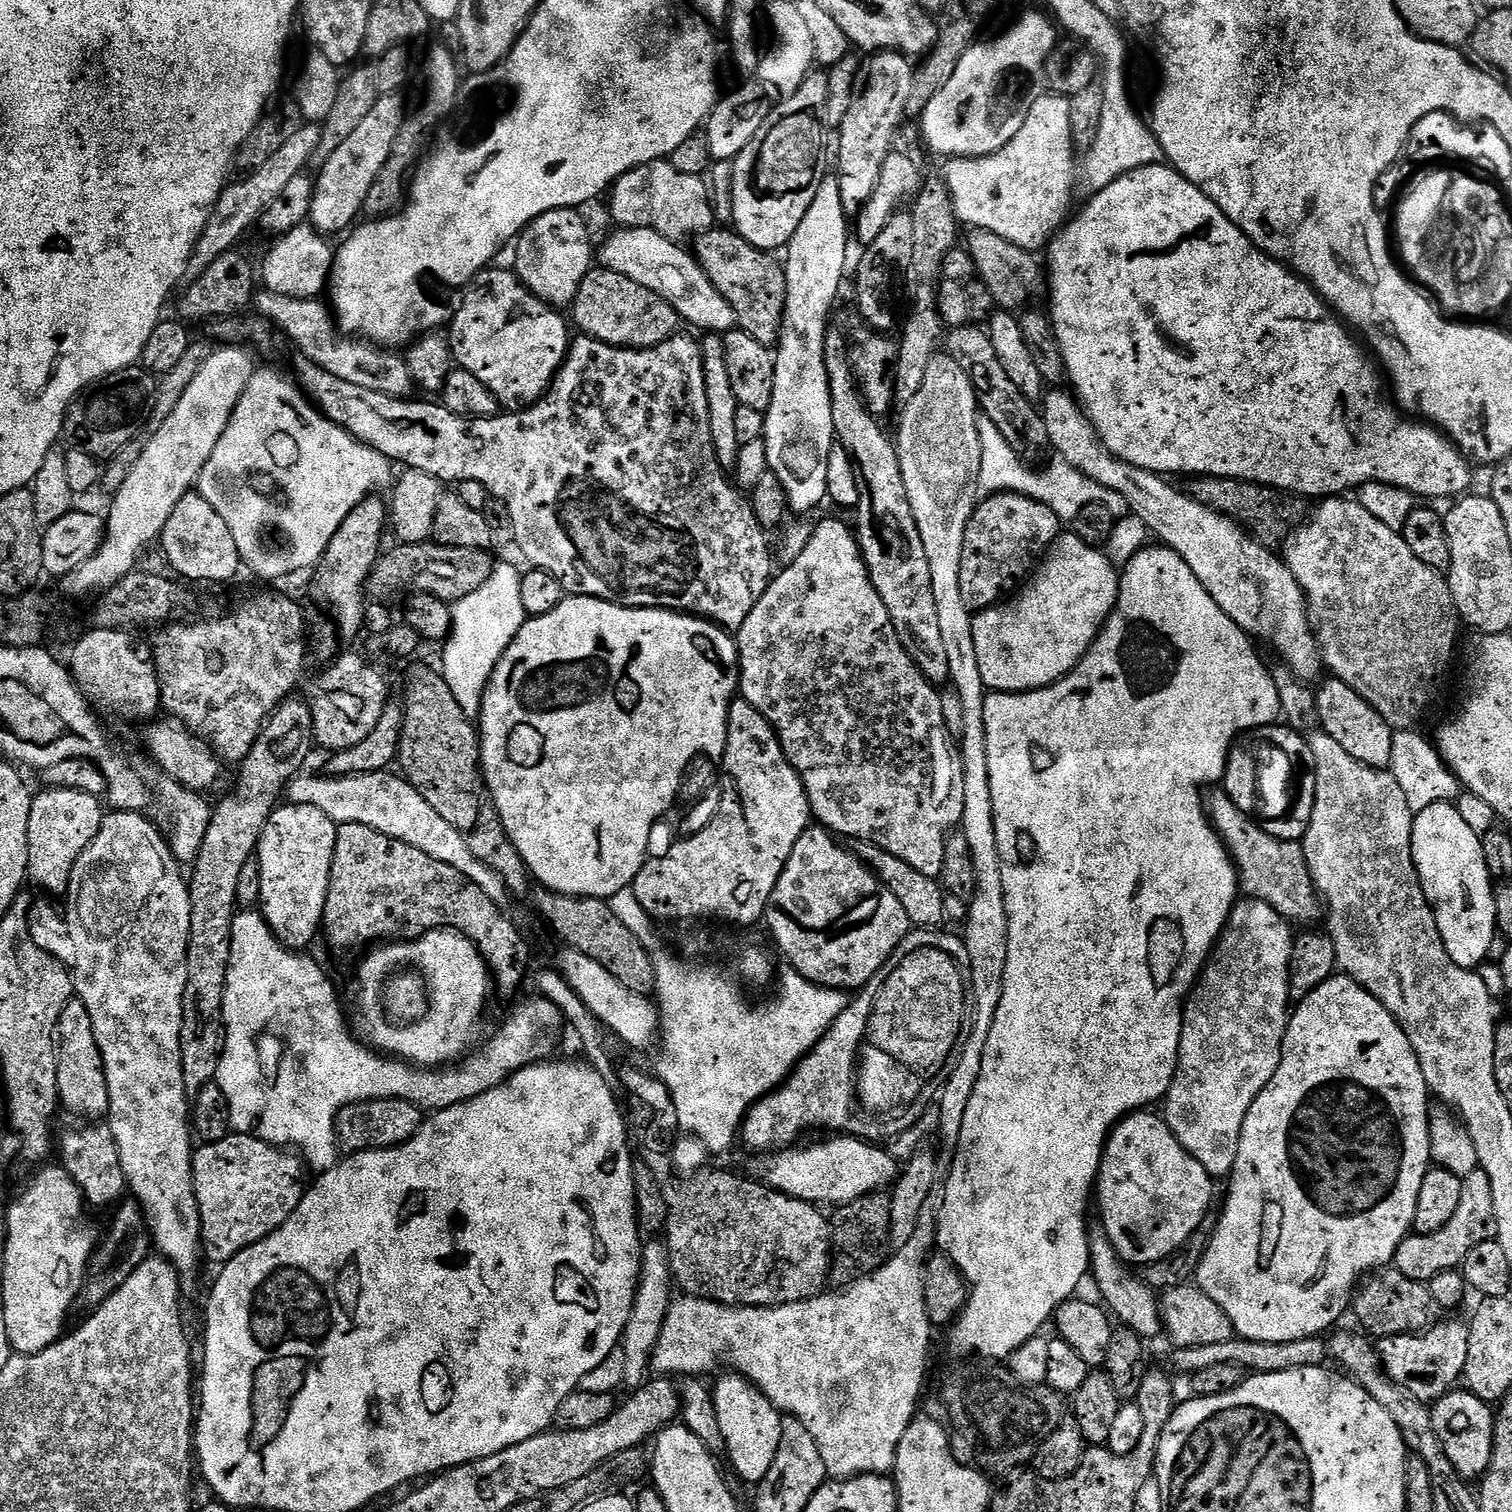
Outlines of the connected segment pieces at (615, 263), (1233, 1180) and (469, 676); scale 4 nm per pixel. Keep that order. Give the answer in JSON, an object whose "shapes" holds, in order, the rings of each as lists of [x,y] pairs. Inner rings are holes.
{"shapes":[[[[620,228],[605,242],[599,245],[598,260],[603,267],[614,270],[646,290],[654,290],[679,314],[685,325],[693,324],[696,328],[705,328],[708,334],[715,333],[716,304],[720,300],[714,282],[705,274],[704,268],[691,251],[688,252],[677,241],[666,238],[649,228]]],[[[1333,974],[1318,990],[1299,1001],[1291,1009],[1288,1029],[1282,1042],[1280,1065],[1270,1082],[1254,1098],[1242,1126],[1242,1138],[1238,1142],[1238,1158],[1227,1181],[1228,1201],[1220,1216],[1216,1233],[1207,1241],[1207,1248],[1194,1277],[1195,1283],[1226,1314],[1232,1323],[1232,1331],[1241,1340],[1254,1342],[1294,1342],[1298,1338],[1310,1338],[1324,1334],[1327,1328],[1335,1329],[1344,1311],[1349,1311],[1354,1293],[1362,1278],[1373,1270],[1384,1270],[1396,1259],[1398,1246],[1413,1231],[1412,1223],[1418,1206],[1418,1190],[1422,1190],[1422,1178],[1426,1178],[1432,1160],[1432,1143],[1428,1133],[1430,1119],[1430,1093],[1422,1074],[1422,1066],[1416,1051],[1410,1046],[1402,1026],[1357,980],[1343,974]]],[[[497,563],[486,586],[474,590],[474,594],[466,594],[466,598],[451,605],[452,633],[443,645],[442,675],[458,706],[462,706],[470,718],[479,717],[484,691],[488,689],[496,664],[524,625],[526,613],[522,606],[521,575],[521,569],[514,565]]]]}

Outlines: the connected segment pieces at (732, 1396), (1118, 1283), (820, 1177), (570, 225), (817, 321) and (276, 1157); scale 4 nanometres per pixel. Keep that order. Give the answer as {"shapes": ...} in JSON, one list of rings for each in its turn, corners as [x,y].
{"shapes":[[[[724,1374],[714,1384],[712,1401],[718,1414],[718,1426],[722,1430],[724,1452],[732,1468],[751,1486],[759,1485],[766,1478],[774,1458],[778,1454],[778,1442],[782,1438],[782,1414],[772,1405],[770,1398],[762,1394],[739,1374]]],[[[1089,1223],[1088,1263],[1090,1265],[1091,1279],[1096,1279],[1096,1288],[1100,1291],[1101,1298],[1099,1297],[1099,1299],[1103,1301],[1107,1311],[1117,1321],[1120,1319],[1119,1323],[1123,1327],[1132,1329],[1148,1342],[1152,1342],[1155,1336],[1163,1337],[1165,1335],[1166,1329],[1164,1327],[1161,1297],[1155,1289],[1149,1286],[1145,1279],[1137,1274],[1136,1277],[1132,1273],[1135,1271],[1125,1261],[1121,1260],[1119,1254],[1116,1253],[1115,1246],[1113,1246],[1106,1234],[1103,1223]]],[[[840,1134],[832,1139],[836,1140],[812,1144],[809,1148],[797,1147],[795,1150],[759,1155],[751,1175],[775,1192],[784,1192],[795,1200],[807,1200],[817,1206],[849,1204],[866,1194],[887,1189],[896,1183],[898,1161],[891,1151],[884,1149],[883,1152],[880,1149],[883,1147],[851,1134]]],[[[575,208],[550,210],[533,220],[515,241],[516,265],[514,271],[519,280],[538,299],[551,304],[557,310],[567,309],[574,302],[582,286],[582,278],[594,267],[594,244],[588,233],[588,224]]],[[[843,215],[840,216],[829,218],[828,232],[832,236],[825,238],[821,252],[815,252],[812,248],[804,252],[799,239],[791,240],[786,249],[788,260],[784,273],[788,289],[784,327],[774,352],[774,398],[764,417],[762,447],[768,451],[767,467],[782,482],[789,509],[793,513],[800,512],[796,514],[808,514],[806,512],[811,508],[825,503],[828,495],[826,466],[830,462],[836,427],[832,421],[832,399],[824,347],[828,341],[828,315],[836,300],[836,287],[843,282],[844,267],[848,264],[848,252],[844,249],[848,240],[844,235],[850,232],[849,221]]],[[[233,1134],[222,1138],[222,1142],[201,1143],[192,1154],[192,1185],[200,1211],[200,1238],[207,1263],[209,1260],[215,1266],[229,1264],[242,1250],[262,1242],[262,1238],[278,1230],[278,1226],[298,1210],[298,1202],[302,1202],[306,1191],[304,1172],[305,1161],[295,1151],[267,1144],[257,1136]]]]}

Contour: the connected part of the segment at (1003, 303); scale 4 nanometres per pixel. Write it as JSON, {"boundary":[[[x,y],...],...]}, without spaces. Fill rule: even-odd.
{"boundary":[[[972,230],[967,236],[966,249],[972,255],[978,280],[986,285],[1003,311],[1015,313],[1028,304],[1026,302],[1031,296],[1040,296],[1043,292],[1045,295],[1045,269],[1044,272],[1040,269],[1039,262],[1032,257],[1035,255],[1029,249],[1018,246],[1014,242],[1006,242],[1006,238],[998,238],[998,234],[993,232]]]}

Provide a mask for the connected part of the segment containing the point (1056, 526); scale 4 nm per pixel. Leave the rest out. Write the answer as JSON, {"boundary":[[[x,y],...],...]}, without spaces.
{"boundary":[[[1002,492],[981,499],[966,530],[962,550],[962,598],[973,610],[983,610],[1011,597],[1033,575],[1042,557],[1061,535],[1062,523],[1050,506],[1014,492]]]}

